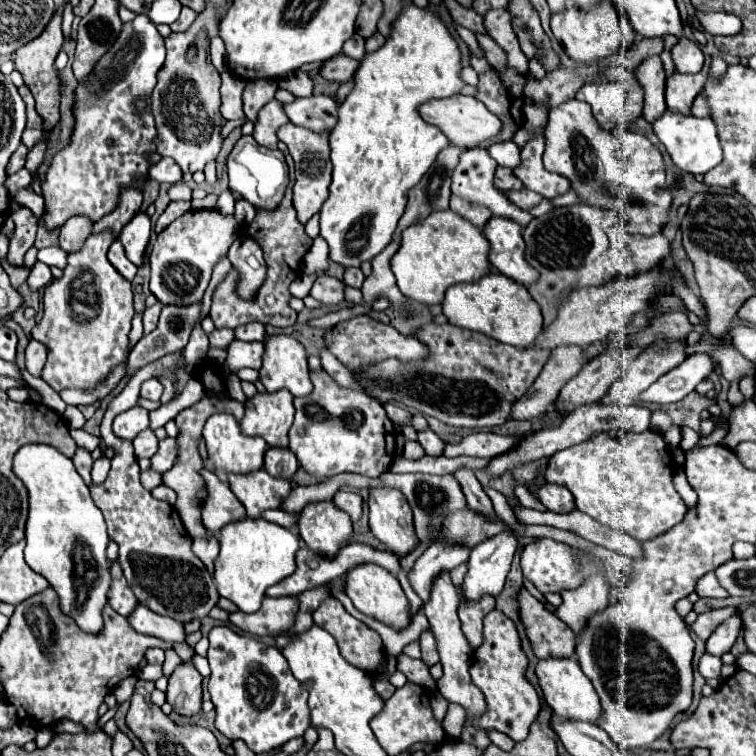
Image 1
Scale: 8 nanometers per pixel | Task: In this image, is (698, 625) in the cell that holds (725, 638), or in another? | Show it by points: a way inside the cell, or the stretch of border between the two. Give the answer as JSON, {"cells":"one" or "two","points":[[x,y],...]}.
{"cells":"two","points":[[706,641],[725,620],[739,613]]}

